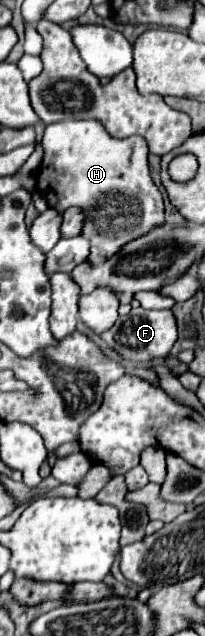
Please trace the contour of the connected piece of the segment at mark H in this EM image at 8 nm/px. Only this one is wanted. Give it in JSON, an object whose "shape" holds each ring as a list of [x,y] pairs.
{"shape":[[[97,118],[59,120],[47,126],[41,146],[45,156],[37,174],[37,190],[59,212],[69,206],[83,208],[87,220],[81,236],[91,242],[89,262],[107,260],[123,244],[165,224],[163,198],[147,166],[145,138],[111,138]]]}

